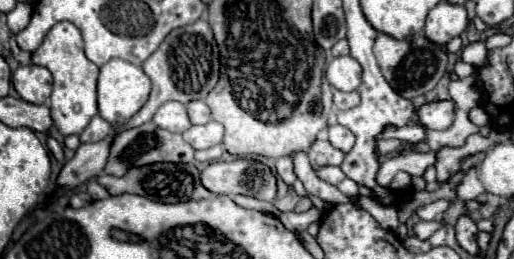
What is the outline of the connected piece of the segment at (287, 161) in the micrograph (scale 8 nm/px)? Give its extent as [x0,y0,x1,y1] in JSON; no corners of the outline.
[276,158,296,186]

